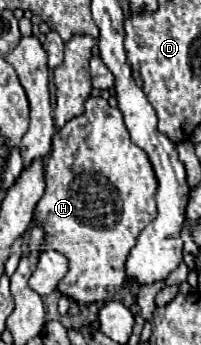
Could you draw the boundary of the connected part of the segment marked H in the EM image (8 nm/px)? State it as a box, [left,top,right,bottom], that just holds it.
[36,97,156,303]

